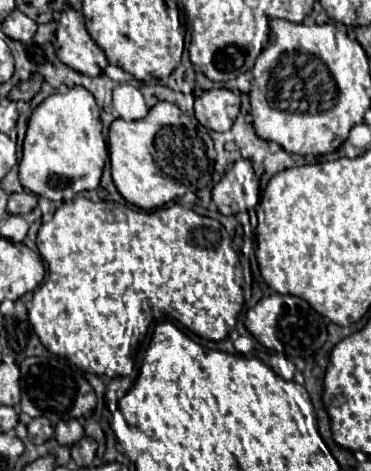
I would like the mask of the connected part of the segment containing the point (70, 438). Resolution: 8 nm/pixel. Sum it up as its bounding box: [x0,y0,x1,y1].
[55,419,83,445]

